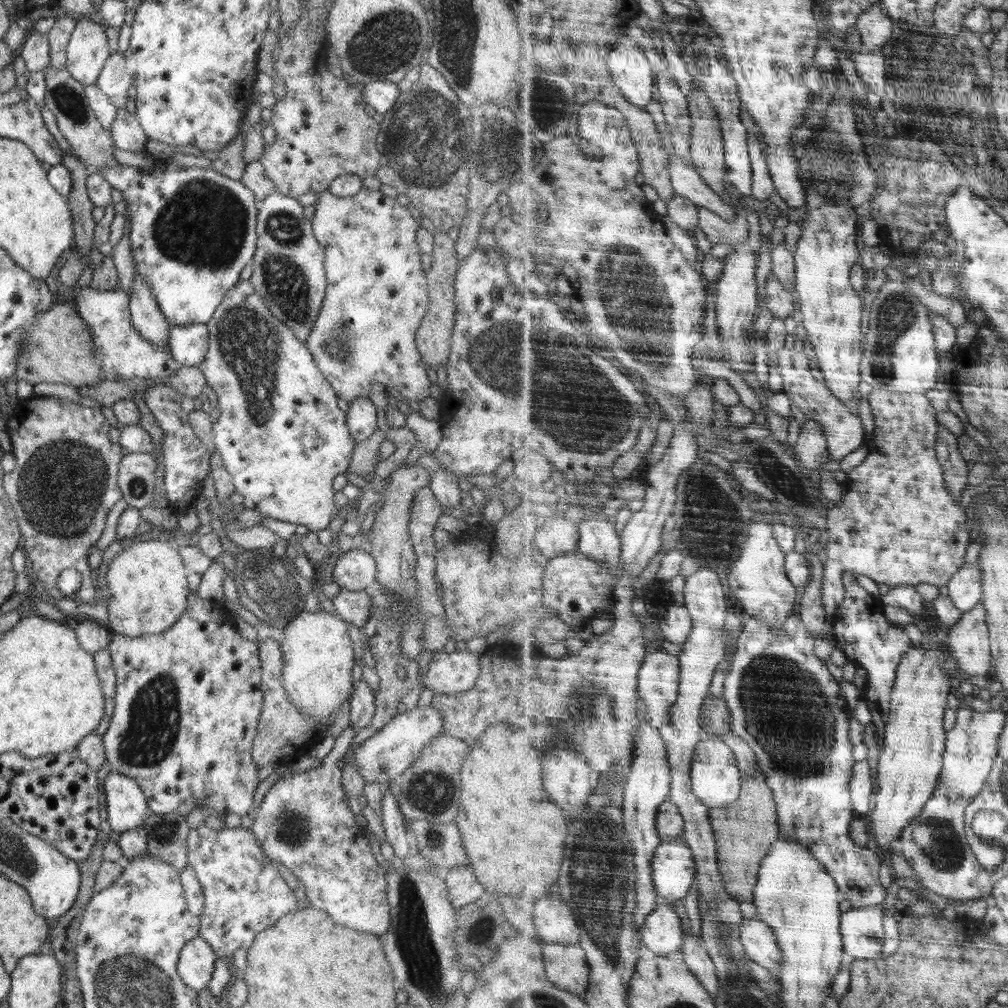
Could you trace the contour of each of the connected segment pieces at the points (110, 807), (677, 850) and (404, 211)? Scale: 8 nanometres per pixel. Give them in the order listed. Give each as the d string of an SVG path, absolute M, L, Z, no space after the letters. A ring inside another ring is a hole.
M112 771L104 780L109 825L114 832L126 832L144 826L148 801L138 783L129 776Z
M682 838L664 841L652 862L655 870L656 891L662 902L675 907L678 900L690 894L699 875L695 851Z
M363 187L350 197L338 197L328 189L317 194L311 226L314 236L324 247L326 288L320 312L305 344L316 366L337 396L347 403L356 398L369 398L372 384L390 386L409 401L419 402L430 397L430 380L415 341L416 330L430 306L428 279L421 261L423 253L416 241L420 221L411 216L407 207L384 195L380 189Z

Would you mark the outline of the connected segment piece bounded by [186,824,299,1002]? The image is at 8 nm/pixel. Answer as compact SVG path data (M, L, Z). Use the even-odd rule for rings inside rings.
M205 824L198 828L189 829L187 842L187 864L196 872L204 894L205 904L203 914L200 916L201 926L198 937L202 938L212 950L216 952L214 971L207 988L212 991L216 1001L224 989L231 984L230 963L233 962L234 952L238 948L252 947L256 934L262 933L269 927L275 926L279 918L295 912L299 907L294 892L278 873L275 863L272 862L260 848L253 831L246 827L229 828L220 830L209 828Z

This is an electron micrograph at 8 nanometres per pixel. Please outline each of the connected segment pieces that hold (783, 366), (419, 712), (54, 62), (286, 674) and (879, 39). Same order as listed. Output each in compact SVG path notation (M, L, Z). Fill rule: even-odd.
M794 348L780 350L777 364L778 372L784 380L783 392L802 410L808 420L820 422L823 430L826 430L832 460L840 463L846 456L850 456L852 452L856 452L869 443L864 420L860 418L856 411L852 410L848 403L840 400L831 387L826 383L818 382L818 379L814 378L814 374L806 366L806 362L802 358L798 360L798 354L794 352Z
M422 706L404 710L378 730L374 736L362 742L354 750L350 762L356 763L360 769L360 775L364 782L377 782L388 784L397 781L404 770L411 766L412 762L420 756L420 750L424 748L432 738L442 735L444 732L444 717L440 717L440 711L435 707Z
M68 14L65 18L55 19L55 24L46 34L49 40L50 65L58 70L65 67L68 42L76 24L76 18Z
M302 611L283 627L278 638L284 655L280 677L290 701L308 717L316 717L330 733L340 705L353 692L354 650L348 626L333 612Z
M882 4L872 6L860 16L857 28L861 32L866 51L878 52L895 34L897 22L887 14Z

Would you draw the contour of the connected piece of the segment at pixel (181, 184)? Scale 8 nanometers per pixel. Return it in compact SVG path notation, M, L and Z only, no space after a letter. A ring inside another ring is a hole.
M155 160L152 170L116 164L100 167L99 172L122 193L128 203L131 256L134 270L147 282L157 300L160 312L170 324L206 324L216 312L224 295L240 281L240 272L252 262L257 241L257 207L259 202L244 183L233 180L211 168L168 169L166 161Z

